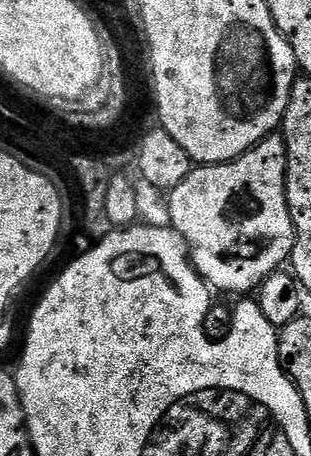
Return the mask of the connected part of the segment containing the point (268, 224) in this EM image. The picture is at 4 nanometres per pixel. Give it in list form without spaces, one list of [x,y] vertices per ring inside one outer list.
[[[275,132],[256,143],[250,150],[246,150],[240,157],[234,159],[233,162],[215,162],[213,164],[202,164],[190,171],[183,182],[174,190],[169,191],[168,203],[170,208],[170,226],[172,229],[181,234],[183,242],[186,243],[187,250],[190,251],[190,262],[194,266],[194,271],[205,280],[207,286],[215,291],[223,290],[226,294],[242,294],[238,296],[246,296],[249,292],[257,291],[262,285],[262,281],[269,274],[274,273],[283,265],[282,262],[291,257],[294,252],[294,221],[290,215],[288,208],[288,200],[286,199],[286,139],[281,133]]]

